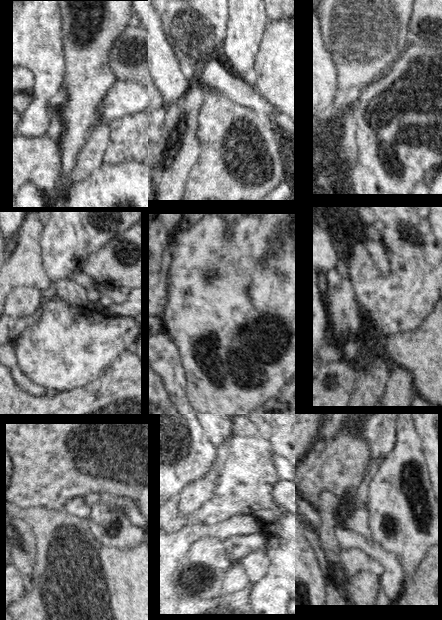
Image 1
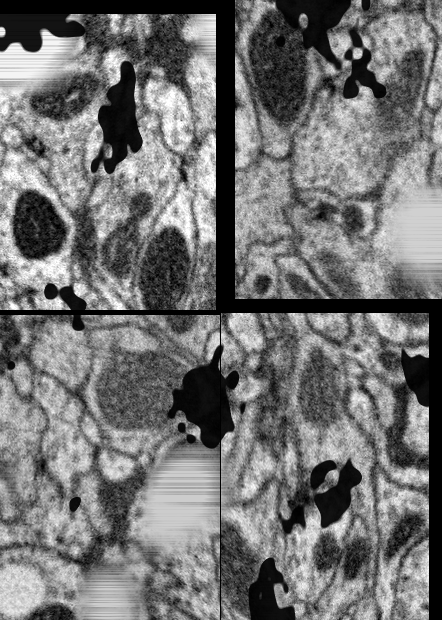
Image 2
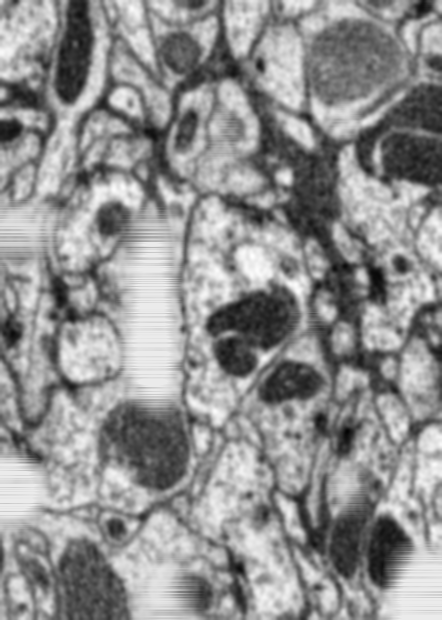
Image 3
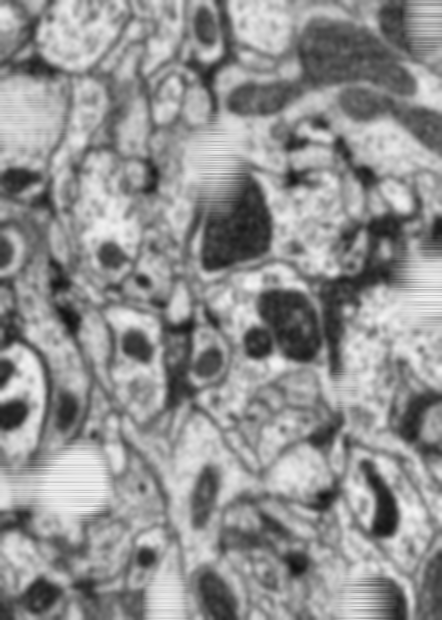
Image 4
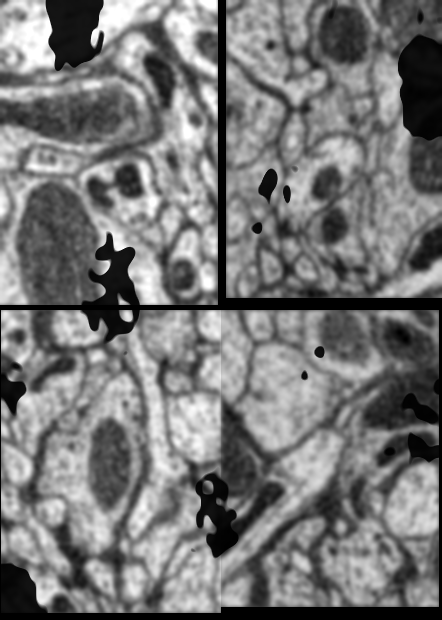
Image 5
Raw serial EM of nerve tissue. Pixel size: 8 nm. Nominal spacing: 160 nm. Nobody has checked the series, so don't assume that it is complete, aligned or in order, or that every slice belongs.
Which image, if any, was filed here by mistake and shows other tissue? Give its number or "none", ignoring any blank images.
none

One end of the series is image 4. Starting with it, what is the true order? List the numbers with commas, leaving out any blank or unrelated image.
4, 2, 3, 1, 5

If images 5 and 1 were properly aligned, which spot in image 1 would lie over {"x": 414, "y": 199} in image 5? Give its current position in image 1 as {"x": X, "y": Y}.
{"x": 214, "y": 220}

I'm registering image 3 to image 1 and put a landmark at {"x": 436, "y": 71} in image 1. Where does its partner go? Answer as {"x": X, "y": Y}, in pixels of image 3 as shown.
{"x": 421, "y": 89}

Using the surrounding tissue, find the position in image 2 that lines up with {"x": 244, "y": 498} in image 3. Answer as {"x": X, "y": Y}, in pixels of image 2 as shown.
{"x": 12, "y": 207}

